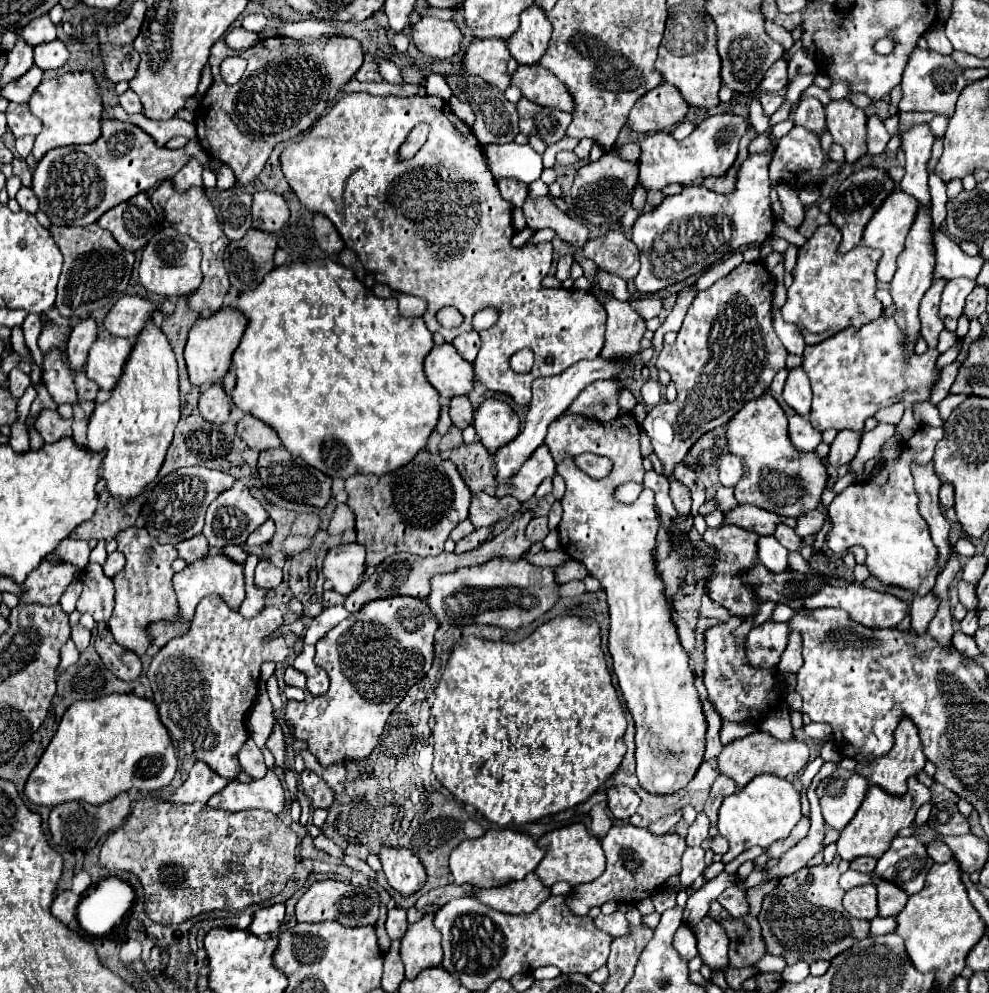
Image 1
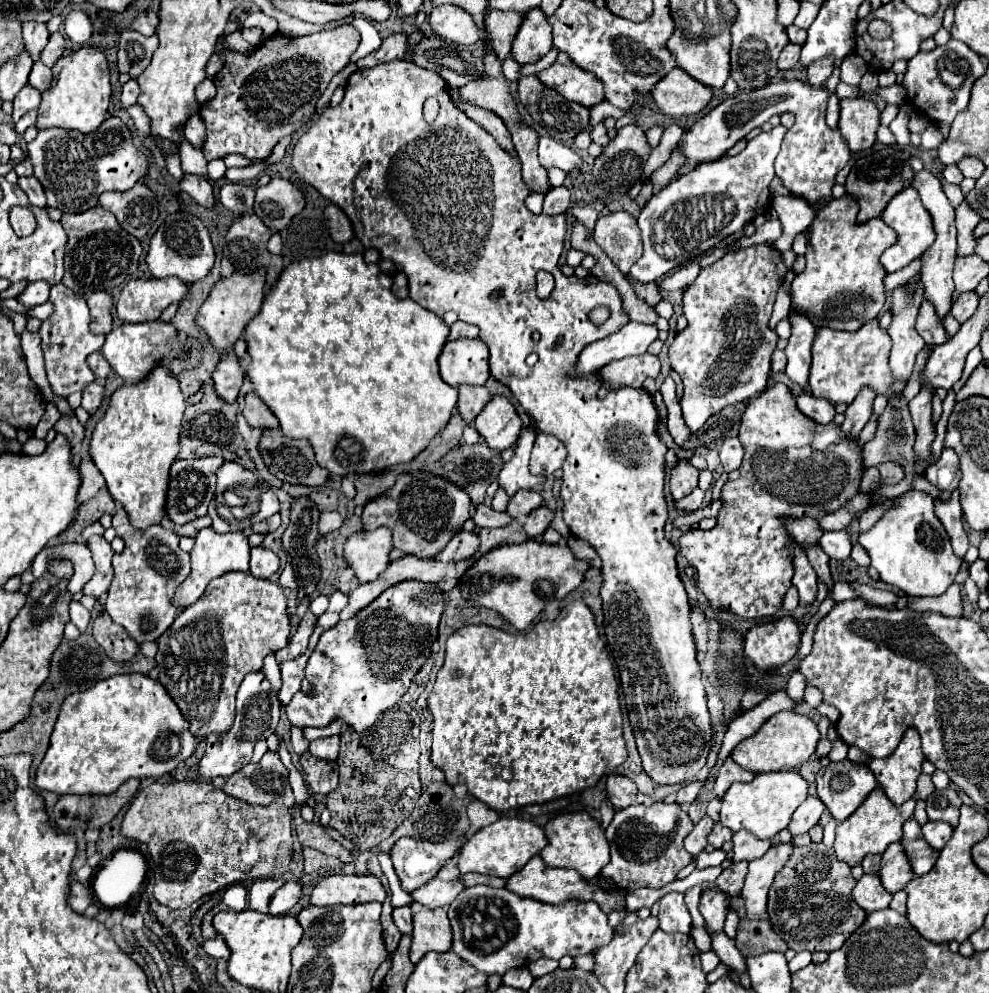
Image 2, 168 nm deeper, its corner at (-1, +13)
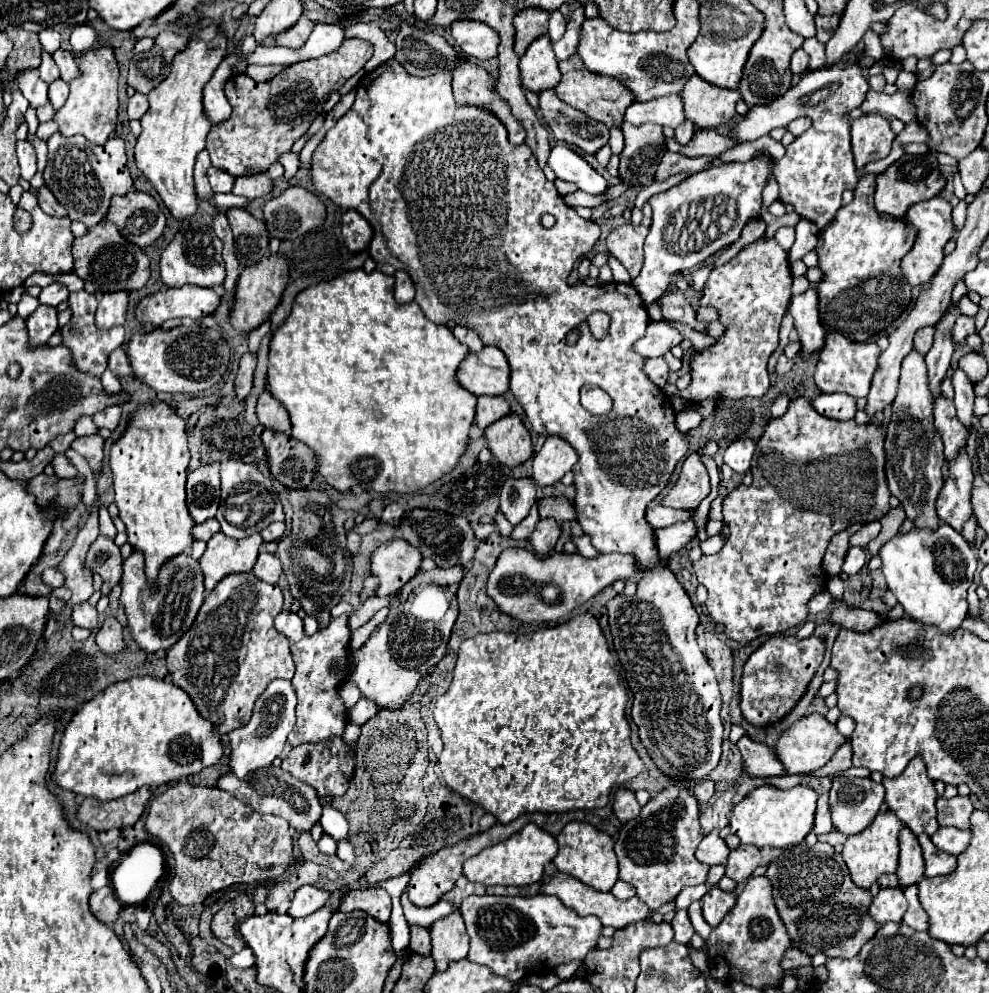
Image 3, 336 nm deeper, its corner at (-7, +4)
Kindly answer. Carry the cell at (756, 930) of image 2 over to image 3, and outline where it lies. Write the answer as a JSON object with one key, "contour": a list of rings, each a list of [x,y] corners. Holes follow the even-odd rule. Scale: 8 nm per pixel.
{"contour":[[[790,948],[782,960],[782,968],[792,970],[792,968],[804,968],[804,966],[812,966],[812,958],[806,956],[802,950]]]}

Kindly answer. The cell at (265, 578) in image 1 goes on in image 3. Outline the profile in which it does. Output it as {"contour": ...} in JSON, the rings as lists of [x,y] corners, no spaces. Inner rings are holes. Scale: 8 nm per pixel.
{"contour":[[[260,552],[256,564],[254,564],[254,574],[262,580],[262,582],[278,582],[280,574],[282,574],[282,566],[280,566],[280,560],[274,556],[274,554],[268,554],[268,552]]]}

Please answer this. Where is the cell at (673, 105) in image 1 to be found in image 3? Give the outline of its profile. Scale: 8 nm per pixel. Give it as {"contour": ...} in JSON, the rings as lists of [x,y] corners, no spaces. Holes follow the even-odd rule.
{"contour":[[[694,74],[686,82],[682,98],[686,116],[692,118],[698,128],[718,128],[736,116],[734,106],[740,100],[740,92],[712,86]]]}

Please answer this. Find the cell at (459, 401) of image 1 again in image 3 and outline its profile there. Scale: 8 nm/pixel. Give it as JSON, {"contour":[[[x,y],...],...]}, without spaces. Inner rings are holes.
{"contour":[[[480,396],[476,406],[476,424],[478,428],[488,428],[498,418],[510,414],[510,406],[502,396]]]}

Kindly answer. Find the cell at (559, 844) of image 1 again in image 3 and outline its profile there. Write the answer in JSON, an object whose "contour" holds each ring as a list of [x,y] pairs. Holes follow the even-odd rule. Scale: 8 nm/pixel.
{"contour":[[[570,822],[556,836],[556,840],[560,846],[558,856],[554,858],[558,872],[574,876],[580,882],[584,882],[584,884],[588,884],[600,892],[612,890],[612,886],[618,880],[618,860],[614,854],[614,840],[608,834],[596,830],[594,826],[590,826],[586,822]]]}

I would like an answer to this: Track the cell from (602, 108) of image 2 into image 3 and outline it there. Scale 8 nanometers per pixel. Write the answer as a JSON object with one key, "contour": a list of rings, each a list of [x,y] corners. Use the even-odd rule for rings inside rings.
{"contour":[[[680,94],[662,96],[648,102],[634,102],[624,114],[624,122],[630,122],[630,124],[658,122],[662,126],[676,128],[682,120],[684,120],[684,104]]]}

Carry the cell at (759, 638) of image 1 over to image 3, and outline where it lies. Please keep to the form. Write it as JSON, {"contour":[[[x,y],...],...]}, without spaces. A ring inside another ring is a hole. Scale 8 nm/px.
{"contour":[[[772,636],[768,638],[744,664],[742,686],[740,686],[740,708],[742,716],[758,726],[766,728],[770,724],[786,718],[798,700],[806,694],[810,680],[814,678],[818,666],[824,660],[824,638],[810,636],[798,640],[796,636]]]}

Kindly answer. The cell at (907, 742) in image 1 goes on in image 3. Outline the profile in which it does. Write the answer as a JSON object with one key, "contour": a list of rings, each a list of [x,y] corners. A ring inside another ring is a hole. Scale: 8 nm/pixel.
{"contour":[[[916,758],[908,764],[908,768],[898,778],[886,778],[884,788],[890,790],[890,810],[914,832],[932,836],[938,830],[936,822],[936,788],[934,782],[926,776],[926,766],[922,758]]]}

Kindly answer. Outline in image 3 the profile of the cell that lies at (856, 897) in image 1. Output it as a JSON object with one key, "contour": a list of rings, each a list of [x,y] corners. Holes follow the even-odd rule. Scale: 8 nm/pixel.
{"contour":[[[882,888],[878,892],[878,896],[872,900],[868,914],[878,924],[886,924],[886,922],[898,922],[900,924],[906,908],[908,908],[908,902],[904,898],[902,888]]]}

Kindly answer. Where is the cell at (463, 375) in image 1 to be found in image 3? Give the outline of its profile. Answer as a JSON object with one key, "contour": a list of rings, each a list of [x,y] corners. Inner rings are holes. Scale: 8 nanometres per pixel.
{"contour":[[[484,346],[478,354],[468,354],[458,370],[458,382],[476,396],[502,396],[510,388],[510,366],[502,350]]]}

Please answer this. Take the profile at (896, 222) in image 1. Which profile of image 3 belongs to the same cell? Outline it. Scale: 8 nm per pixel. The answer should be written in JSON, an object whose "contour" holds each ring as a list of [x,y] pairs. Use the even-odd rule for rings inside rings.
{"contour":[[[936,196],[930,200],[920,202],[918,206],[912,206],[906,214],[906,220],[916,228],[916,244],[914,248],[902,258],[902,272],[908,280],[910,286],[924,286],[930,282],[932,274],[940,268],[940,262],[944,260],[944,246],[954,234],[954,224],[952,224],[952,204],[948,204],[944,198]]]}

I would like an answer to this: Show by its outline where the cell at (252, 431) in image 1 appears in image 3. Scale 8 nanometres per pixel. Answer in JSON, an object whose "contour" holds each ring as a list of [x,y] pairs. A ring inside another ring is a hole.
{"contour":[[[264,390],[258,398],[258,406],[256,406],[256,414],[260,424],[264,424],[266,428],[290,434],[290,420],[288,420],[288,412],[286,408],[270,394],[270,390]]]}

